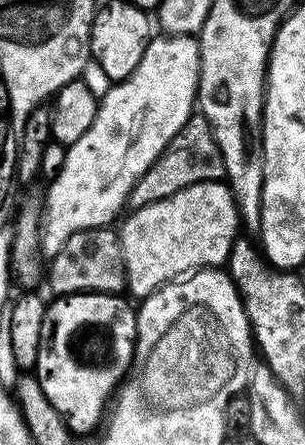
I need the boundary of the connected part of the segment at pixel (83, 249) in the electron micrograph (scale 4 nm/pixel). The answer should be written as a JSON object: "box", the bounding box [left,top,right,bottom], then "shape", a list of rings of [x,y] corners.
{"box":[46,227,125,296],"shape":[[[110,227],[74,232],[61,251],[51,260],[46,277],[55,296],[79,292],[121,292],[125,288],[125,265],[121,260],[117,232]]]}

